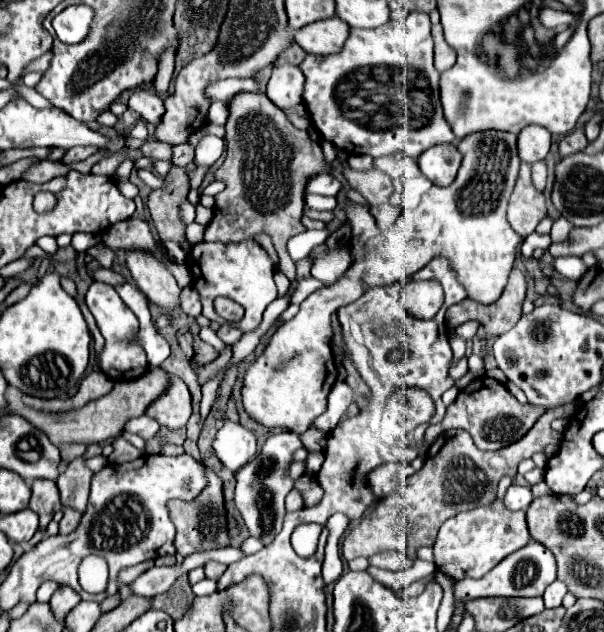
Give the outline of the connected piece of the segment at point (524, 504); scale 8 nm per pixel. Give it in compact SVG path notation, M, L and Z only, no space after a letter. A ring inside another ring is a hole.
M512 484L506 492L506 498L504 498L504 504L508 510L526 510L532 502L532 492L530 488L526 486L516 486Z

